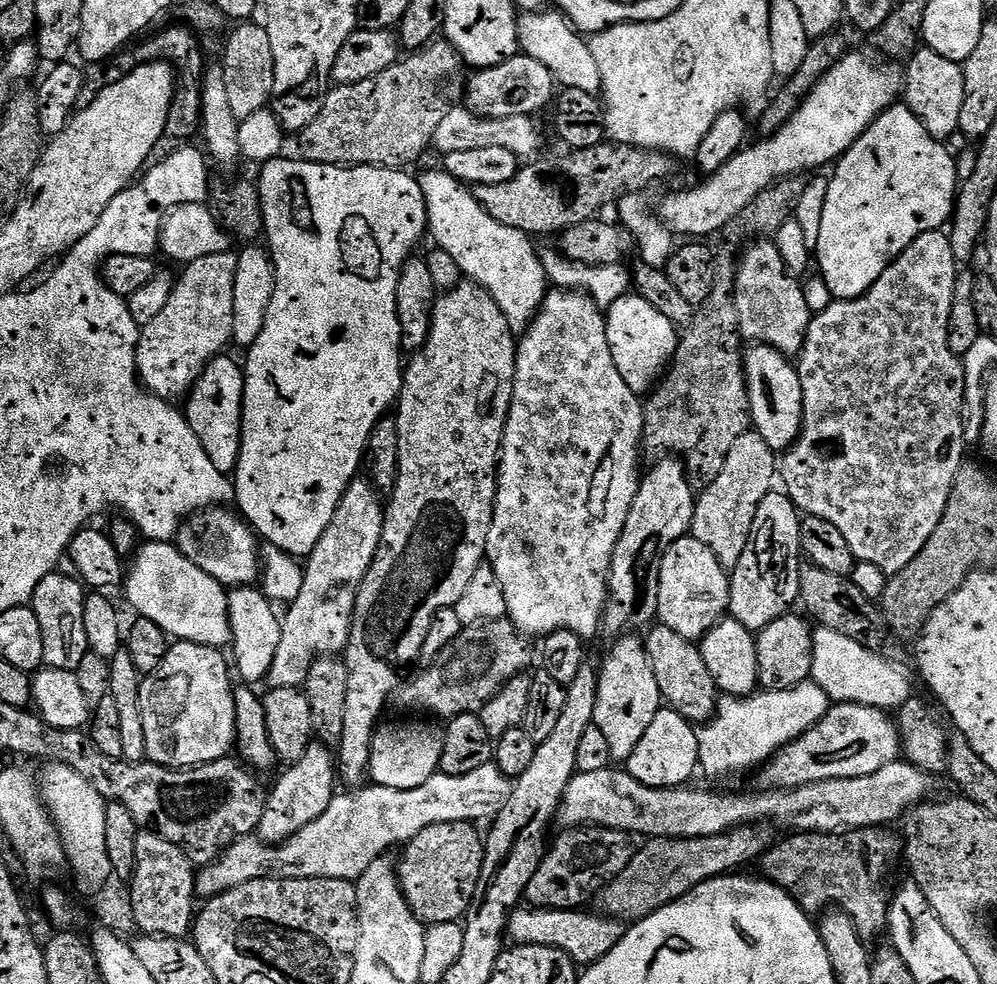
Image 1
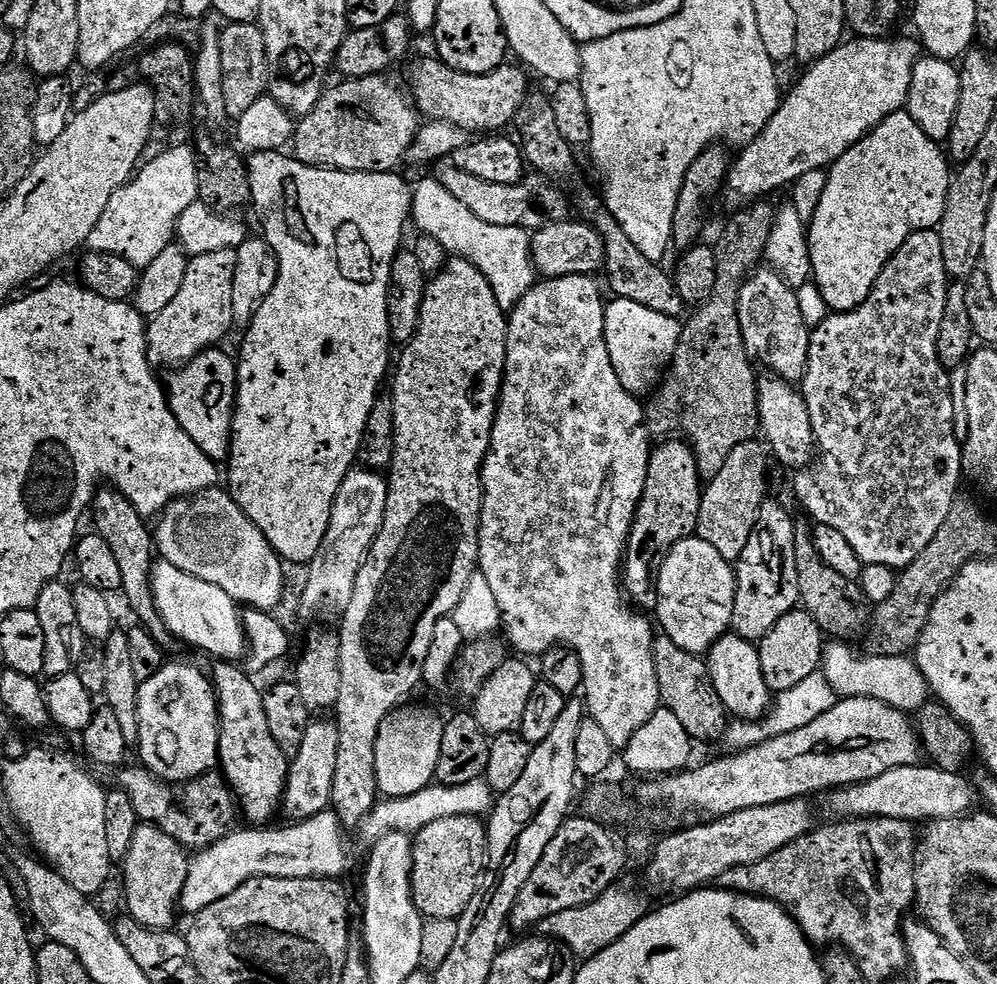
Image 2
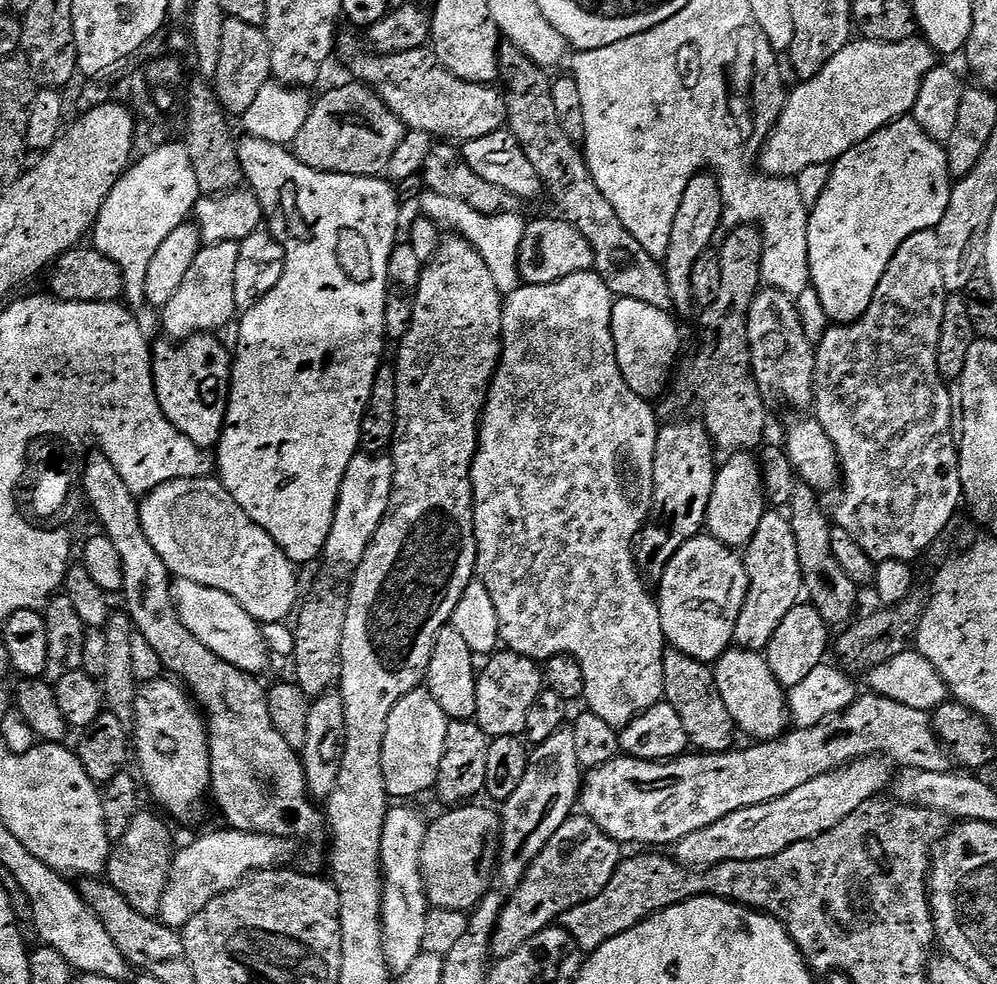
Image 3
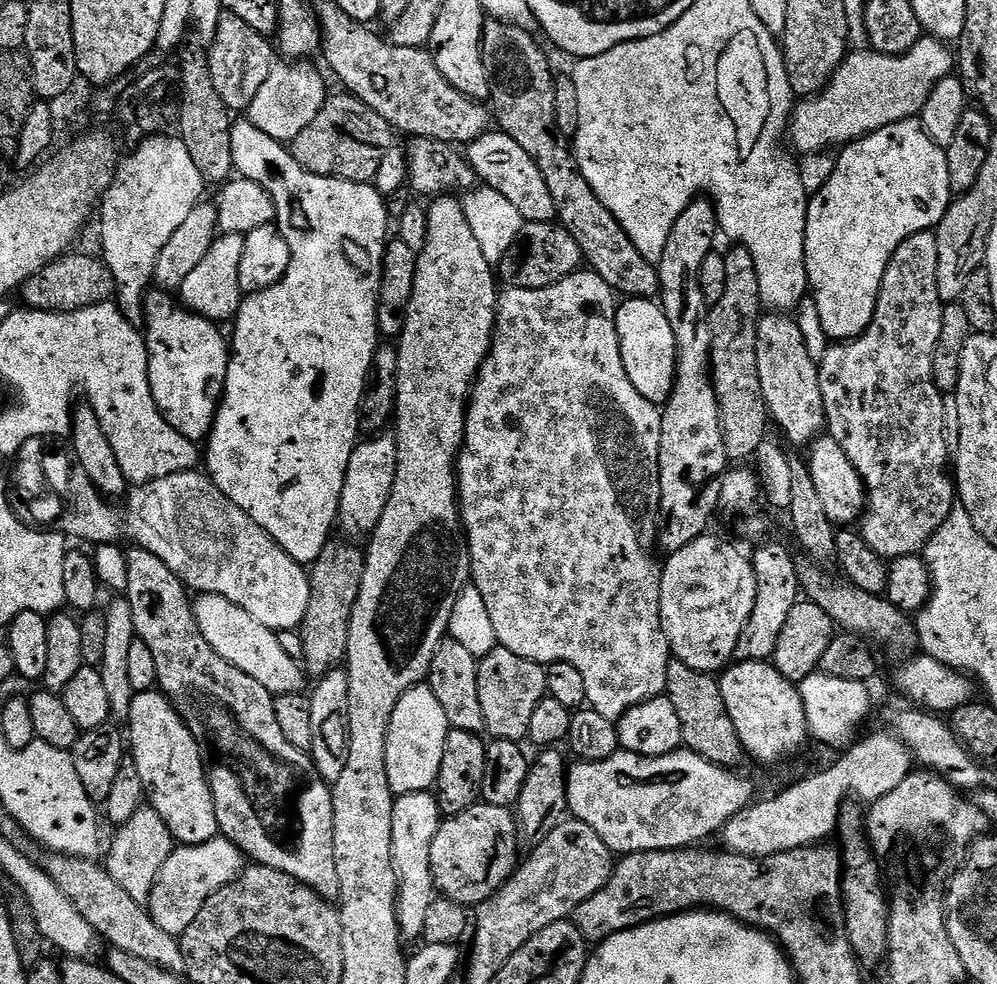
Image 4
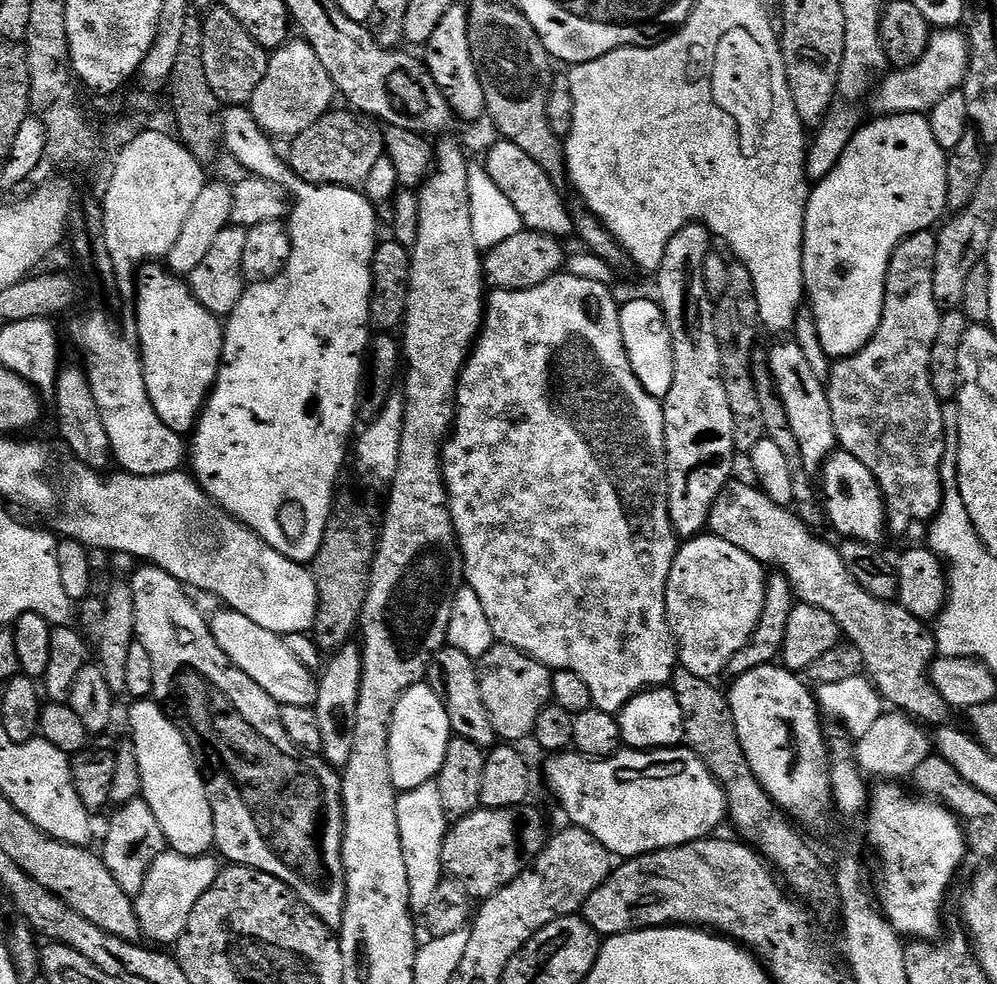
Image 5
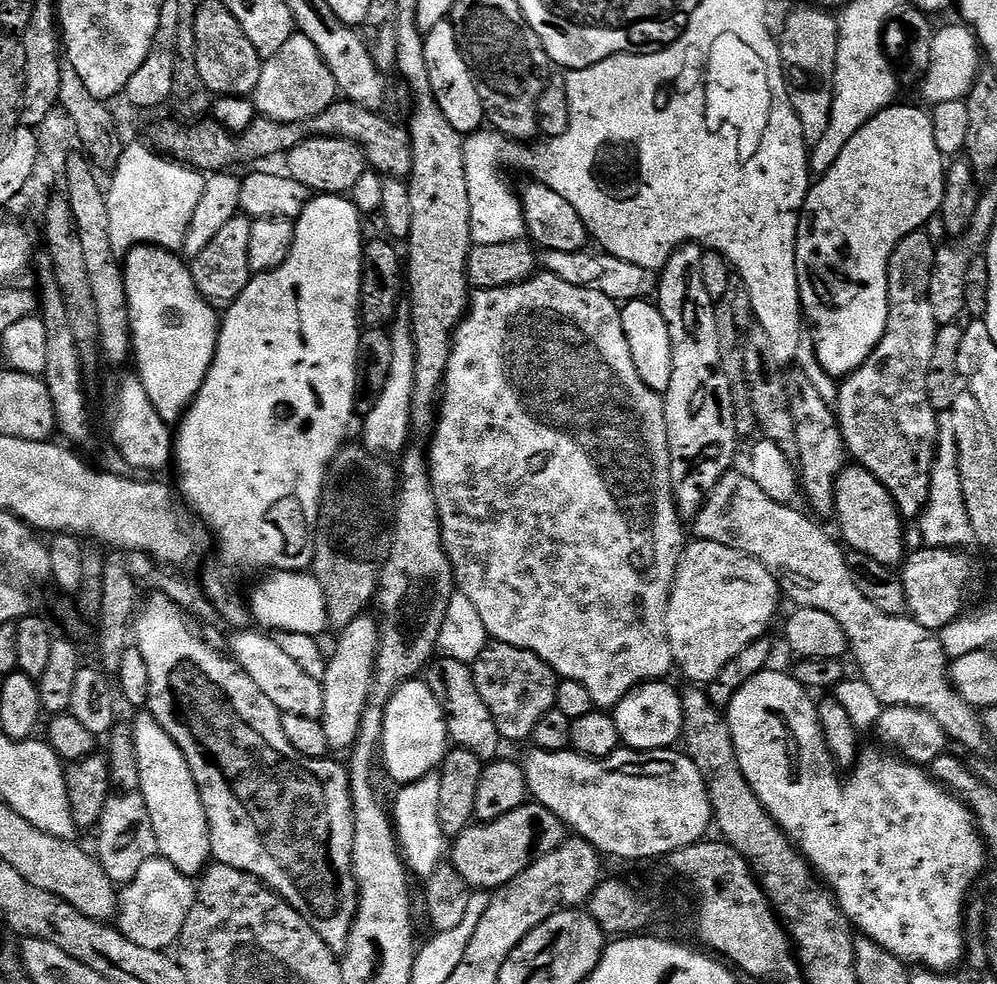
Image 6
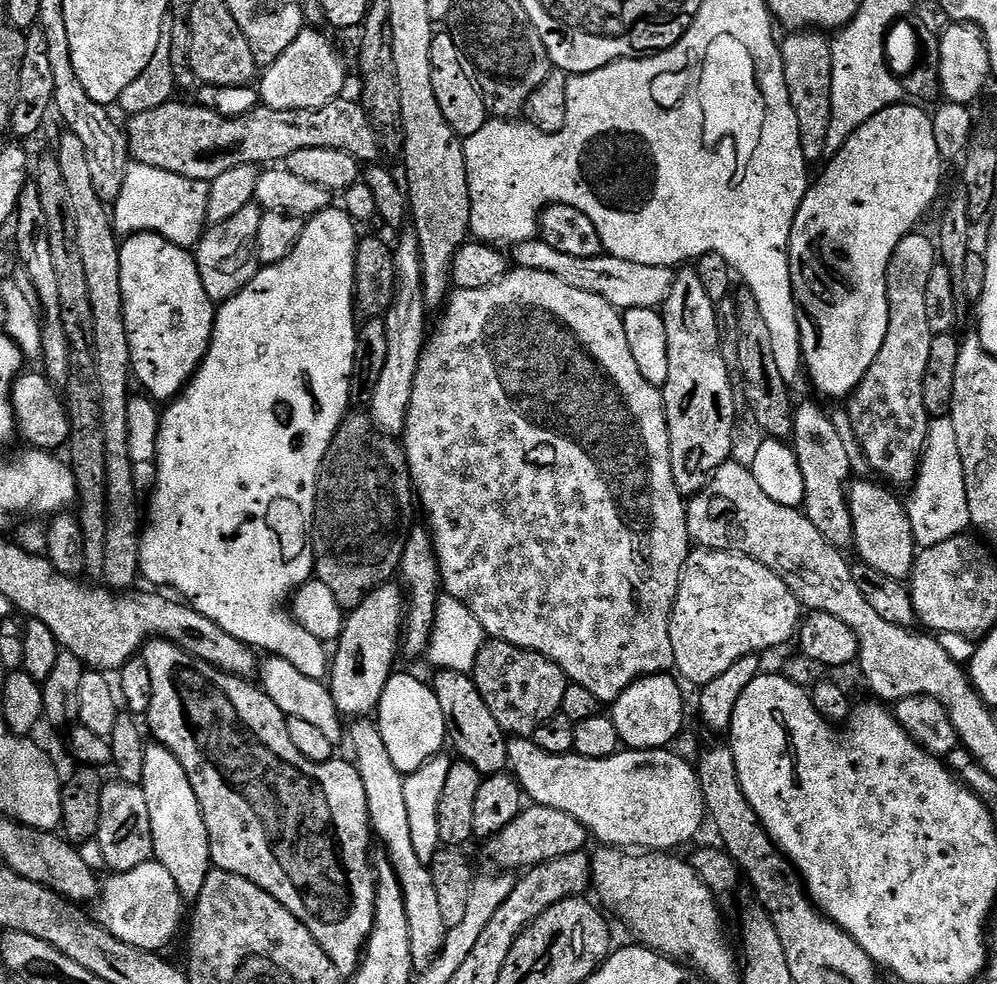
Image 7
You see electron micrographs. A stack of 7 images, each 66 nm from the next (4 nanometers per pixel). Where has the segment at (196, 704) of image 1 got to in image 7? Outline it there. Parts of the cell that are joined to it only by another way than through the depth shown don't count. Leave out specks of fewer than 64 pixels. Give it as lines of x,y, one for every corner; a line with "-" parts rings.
155,742
146,744
142,748
144,765
139,785
144,789
146,806
150,810
152,854
156,863
170,870
170,878
174,878
174,886
178,886
181,901
195,902
198,894
202,894
206,874
214,867
206,822
198,798
194,798
194,786
190,786
190,778
186,778
186,770
182,770
182,762
178,762
166,746

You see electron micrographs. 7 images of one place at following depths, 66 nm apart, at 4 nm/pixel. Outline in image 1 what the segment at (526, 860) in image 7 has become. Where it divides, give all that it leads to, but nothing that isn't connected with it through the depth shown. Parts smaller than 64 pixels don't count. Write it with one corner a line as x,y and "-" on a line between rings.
466,820
431,824
403,845
404,857
398,860
400,888
421,924
460,922
467,917
484,861
485,837
476,828
475,823

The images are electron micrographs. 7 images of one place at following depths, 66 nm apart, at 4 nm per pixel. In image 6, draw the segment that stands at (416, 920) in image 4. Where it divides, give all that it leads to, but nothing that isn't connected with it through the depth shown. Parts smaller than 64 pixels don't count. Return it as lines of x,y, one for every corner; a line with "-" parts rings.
439,771
426,774
422,778
418,778
412,784
403,785
399,789
400,792
396,796
396,801
391,801
390,814
394,819
394,827
396,829
396,837
400,846
401,853
404,857
406,867
413,877
416,876
420,882
427,882
434,874
434,870
438,870
440,864
446,860
446,838
442,834
442,826
438,822
438,794
442,787

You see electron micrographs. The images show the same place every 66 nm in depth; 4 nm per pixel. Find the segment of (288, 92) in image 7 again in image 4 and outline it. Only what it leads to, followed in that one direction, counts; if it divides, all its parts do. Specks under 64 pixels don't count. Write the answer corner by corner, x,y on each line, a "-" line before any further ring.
312,62
280,63
284,64
269,67
266,82
262,82
262,90
258,90
254,102
250,102
246,116
262,130
262,134
270,134
270,138
281,142
291,142
314,122
314,118
318,118
318,110
322,110
330,89
324,85
325,73
320,73

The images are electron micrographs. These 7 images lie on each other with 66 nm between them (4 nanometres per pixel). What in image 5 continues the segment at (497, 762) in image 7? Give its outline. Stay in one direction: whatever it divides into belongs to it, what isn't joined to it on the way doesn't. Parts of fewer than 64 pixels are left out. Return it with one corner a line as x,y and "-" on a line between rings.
447,646
439,648
432,655
426,682
444,701
446,714
450,718
450,726
456,736
466,738
485,750
491,749
497,743
498,737
490,722
490,714
486,710
486,705
482,703
477,661
462,654
462,650
454,650

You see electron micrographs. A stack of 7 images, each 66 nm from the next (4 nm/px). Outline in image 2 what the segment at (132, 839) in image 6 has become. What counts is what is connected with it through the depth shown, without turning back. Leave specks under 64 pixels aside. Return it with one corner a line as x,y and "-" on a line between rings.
140,823
134,830
130,850
122,861
127,915
147,928
171,929
180,908
180,895
182,886
186,886
189,863
190,856
183,844
170,838
170,834
166,834
158,826

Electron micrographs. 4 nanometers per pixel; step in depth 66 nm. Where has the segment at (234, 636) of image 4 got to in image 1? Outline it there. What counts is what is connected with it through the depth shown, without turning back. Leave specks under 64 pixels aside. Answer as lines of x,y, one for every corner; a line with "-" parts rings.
163,540
144,542
137,547
131,557
132,569
126,572
128,600
132,603
136,616
150,618
150,622
158,622
162,630
170,638
185,640
195,644
206,644
211,648
227,649
232,642
231,620
228,617
228,595
225,585
218,583
206,570
202,570
182,554
175,543

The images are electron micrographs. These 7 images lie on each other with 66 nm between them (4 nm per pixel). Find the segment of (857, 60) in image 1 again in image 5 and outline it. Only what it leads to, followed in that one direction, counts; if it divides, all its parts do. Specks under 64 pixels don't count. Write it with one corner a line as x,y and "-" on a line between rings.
942,28
927,37
921,60
912,68
889,71
876,93
871,93
873,113
880,116
897,116
907,112
927,114
946,94
957,91
964,83
968,43
964,32
956,28

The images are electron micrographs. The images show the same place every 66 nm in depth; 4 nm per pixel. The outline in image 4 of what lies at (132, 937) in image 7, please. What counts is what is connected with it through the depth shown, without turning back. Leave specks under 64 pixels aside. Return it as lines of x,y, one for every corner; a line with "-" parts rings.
223,838
205,844
177,847
170,854
170,858
166,858
166,866
162,866
156,879
156,885
146,905
148,912
159,929
179,938
188,929
190,922
198,918
198,910
206,906
206,898
222,890
222,886
234,882
245,867
244,853

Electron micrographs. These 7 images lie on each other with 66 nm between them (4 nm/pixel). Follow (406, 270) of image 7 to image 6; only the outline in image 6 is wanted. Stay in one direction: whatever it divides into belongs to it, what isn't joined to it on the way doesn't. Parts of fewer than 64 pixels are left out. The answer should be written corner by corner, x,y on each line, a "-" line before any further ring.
401,306
396,309
396,319
390,325
392,334
392,359
390,361
390,374
386,378
386,386
378,394
378,402
370,414
362,417
364,424
363,447
373,454
388,454
384,452
403,453
409,447
408,435
413,435
412,426
412,399
414,398
414,370
416,369
416,347
414,346
414,334
412,333
412,310
411,307

